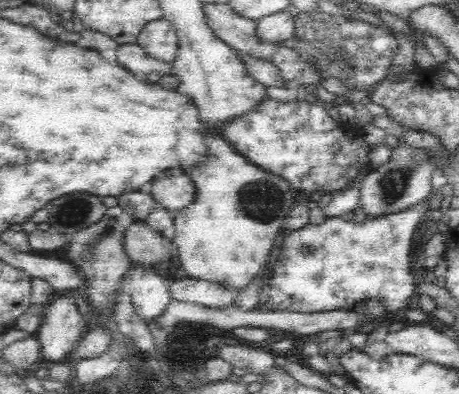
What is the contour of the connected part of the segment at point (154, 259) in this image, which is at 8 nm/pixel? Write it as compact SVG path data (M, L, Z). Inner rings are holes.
M134 222L124 230L124 253L134 265L153 265L158 266L162 261L168 261L176 255L173 243L164 243L162 234L150 229L143 222Z

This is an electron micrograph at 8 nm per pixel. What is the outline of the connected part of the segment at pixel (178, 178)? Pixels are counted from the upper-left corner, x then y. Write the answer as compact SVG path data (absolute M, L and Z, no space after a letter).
M172 174L168 178L164 176L164 180L152 182L150 195L154 197L157 207L164 208L174 218L194 200L196 187L186 174Z

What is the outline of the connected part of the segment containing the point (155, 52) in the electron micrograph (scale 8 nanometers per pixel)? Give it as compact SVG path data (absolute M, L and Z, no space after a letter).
M165 18L152 20L143 26L137 43L152 57L162 62L172 62L178 39L174 27Z

